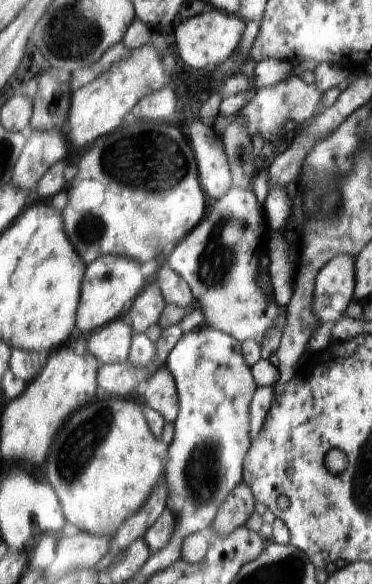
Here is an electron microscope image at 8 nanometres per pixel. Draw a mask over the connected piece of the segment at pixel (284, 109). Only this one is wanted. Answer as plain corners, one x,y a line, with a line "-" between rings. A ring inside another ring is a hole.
295,73
275,87
256,88
256,90
255,96
245,103
240,112
241,117
245,119
249,139
253,139
256,134
259,134
264,143
277,141
281,136
280,130
288,119
296,121
299,123
299,127
302,127
317,113
317,109
321,105
321,97
323,97
319,87
315,87
315,84
308,85

